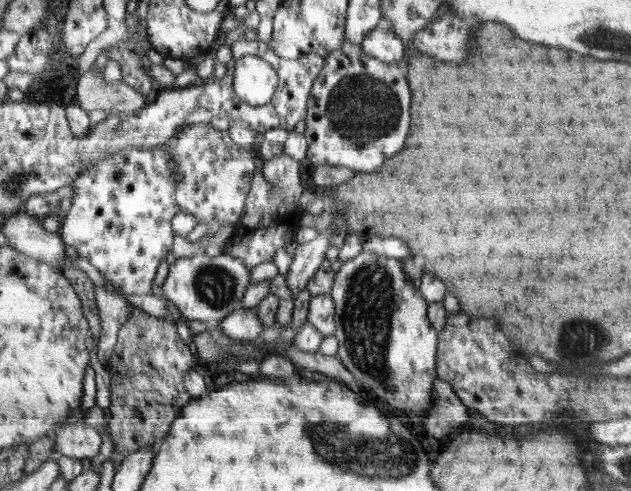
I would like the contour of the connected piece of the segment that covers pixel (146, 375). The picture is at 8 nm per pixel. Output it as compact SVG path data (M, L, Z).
M135 307L129 321L119 332L119 341L111 356L112 366L112 422L108 422L113 435L116 452L123 456L138 453L145 446L153 446L156 453L164 442L164 437L170 432L172 422L180 416L182 409L193 398L185 383L185 374L197 364L198 358L192 344L187 344L176 332L176 322L168 318L158 318L145 310Z

